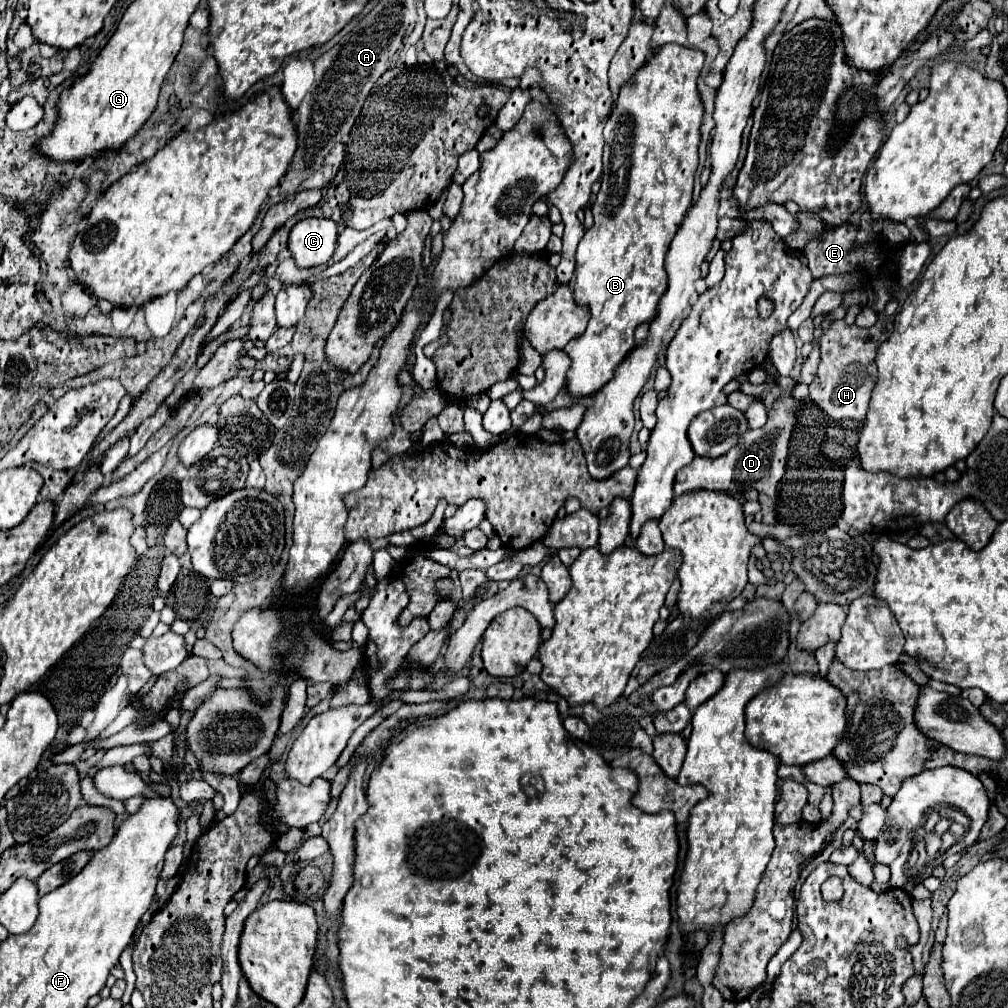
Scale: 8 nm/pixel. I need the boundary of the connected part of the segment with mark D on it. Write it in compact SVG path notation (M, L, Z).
M784 395L774 409L768 413L768 423L762 429L748 431L740 437L738 445L732 447L726 455L708 459L708 457L696 457L688 465L688 475L676 477L674 481L674 495L682 495L686 491L694 489L710 489L710 491L744 491L744 489L756 489L760 493L766 493L768 497L776 497L776 485L784 477L786 467L786 455L788 455L788 439L790 431L794 427L794 417L790 409L794 407L794 401L790 395Z

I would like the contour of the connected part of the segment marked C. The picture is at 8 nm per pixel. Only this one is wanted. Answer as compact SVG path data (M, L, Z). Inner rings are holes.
M302 219L288 239L292 259L300 269L326 265L336 247L336 223L330 219Z

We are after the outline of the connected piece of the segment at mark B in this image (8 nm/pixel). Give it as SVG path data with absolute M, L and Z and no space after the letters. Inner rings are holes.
M664 45L652 55L634 85L626 85L618 95L618 101L604 127L604 173L602 189L592 205L594 225L584 233L576 251L576 281L574 297L578 305L590 307L590 321L582 335L574 337L566 345L566 353L572 359L568 369L568 391L572 395L592 395L606 385L620 361L632 351L634 329L640 323L652 321L656 305L666 291L668 279L664 271L664 255L682 225L686 209L692 205L692 183L698 167L700 127L704 119L704 105L698 91L698 75L702 71L706 53L688 49L684 45Z

